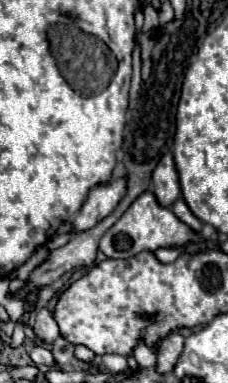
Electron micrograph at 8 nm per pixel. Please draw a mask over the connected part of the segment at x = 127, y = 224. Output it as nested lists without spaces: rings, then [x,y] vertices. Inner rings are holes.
[[[145,191],[131,203],[123,217],[101,237],[99,249],[109,259],[131,259],[141,251],[155,251],[161,247],[181,247],[187,241],[201,241],[201,237],[195,235],[185,223],[181,223],[171,209],[159,207],[151,191]]]

